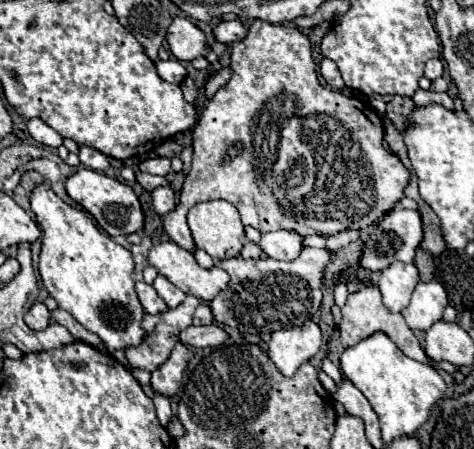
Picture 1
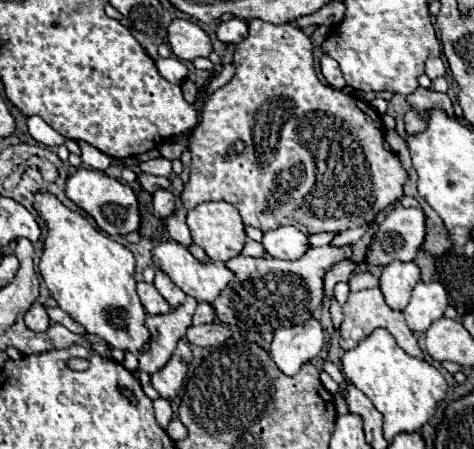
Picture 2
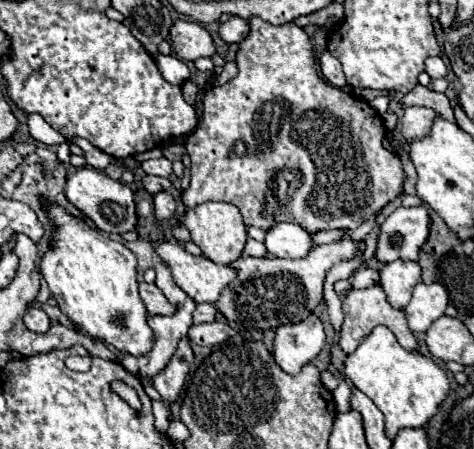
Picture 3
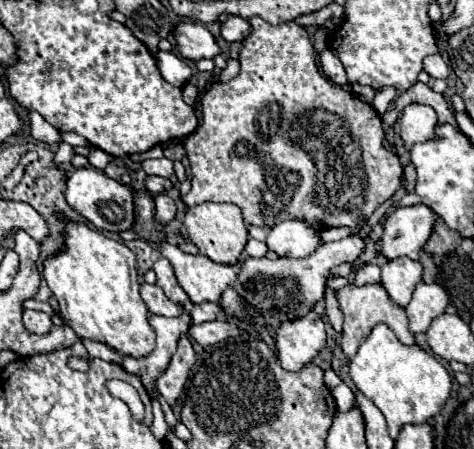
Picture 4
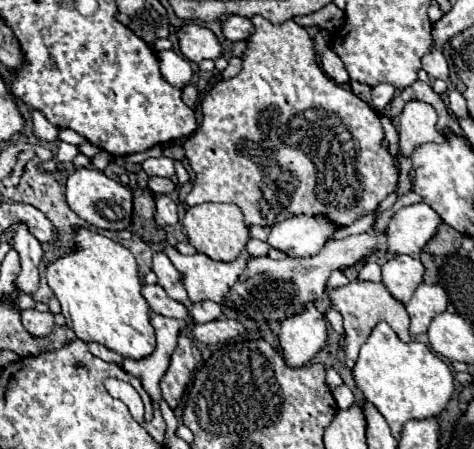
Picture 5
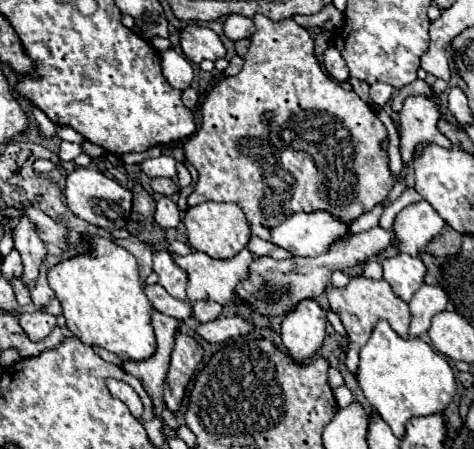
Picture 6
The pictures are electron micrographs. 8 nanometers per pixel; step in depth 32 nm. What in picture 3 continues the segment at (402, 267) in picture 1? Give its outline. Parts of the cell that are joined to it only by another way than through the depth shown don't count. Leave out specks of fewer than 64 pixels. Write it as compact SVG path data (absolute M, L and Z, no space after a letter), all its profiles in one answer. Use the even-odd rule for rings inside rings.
M394 260L380 270L380 286L394 308L406 308L414 286L420 282L420 264L412 260Z

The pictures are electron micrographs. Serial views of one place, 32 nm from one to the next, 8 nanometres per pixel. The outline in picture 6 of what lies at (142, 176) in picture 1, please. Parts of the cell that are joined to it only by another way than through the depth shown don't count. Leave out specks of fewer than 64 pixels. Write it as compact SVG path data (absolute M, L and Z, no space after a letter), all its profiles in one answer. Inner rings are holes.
M154 178L152 188L162 196L172 196L174 192L180 192L180 186L172 178Z

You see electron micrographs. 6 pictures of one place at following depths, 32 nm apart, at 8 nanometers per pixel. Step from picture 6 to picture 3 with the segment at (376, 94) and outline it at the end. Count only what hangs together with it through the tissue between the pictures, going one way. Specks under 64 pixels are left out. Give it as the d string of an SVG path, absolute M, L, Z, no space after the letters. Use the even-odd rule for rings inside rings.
M386 92L386 94L380 94L372 100L372 108L378 112L378 114L384 114L388 110L388 102L394 98L394 92Z

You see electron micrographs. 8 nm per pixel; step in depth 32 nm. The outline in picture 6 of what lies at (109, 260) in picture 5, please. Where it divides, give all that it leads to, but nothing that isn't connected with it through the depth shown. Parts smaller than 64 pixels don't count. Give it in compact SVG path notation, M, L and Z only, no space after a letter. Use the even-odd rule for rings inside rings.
M94 238L92 248L88 254L80 254L76 258L68 258L60 264L56 264L48 272L48 284L56 292L56 298L60 300L64 308L64 318L68 330L86 346L100 346L106 348L108 352L114 352L120 360L132 360L140 362L150 358L156 352L156 338L154 338L154 328L150 324L150 314L152 314L152 304L144 294L144 284L138 274L136 258L116 246L112 240L106 238Z

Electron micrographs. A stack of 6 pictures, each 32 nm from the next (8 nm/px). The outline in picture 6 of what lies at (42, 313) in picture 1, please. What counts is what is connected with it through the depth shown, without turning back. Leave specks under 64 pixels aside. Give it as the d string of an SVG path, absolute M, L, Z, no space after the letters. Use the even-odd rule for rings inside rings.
M46 312L22 314L18 320L20 320L20 326L24 328L26 336L30 340L36 340L36 342L46 338L52 332L52 328L56 326L56 318L52 314L46 314Z

